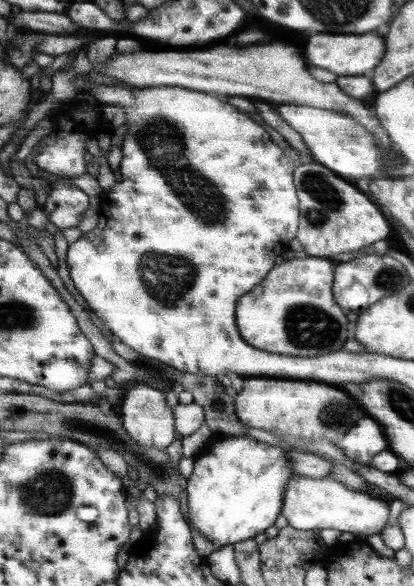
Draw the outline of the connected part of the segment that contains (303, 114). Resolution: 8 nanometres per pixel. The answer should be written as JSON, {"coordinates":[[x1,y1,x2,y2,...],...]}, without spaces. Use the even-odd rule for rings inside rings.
{"coordinates":[[289,104,274,107,283,122,287,122,287,125,299,134,314,161,323,165,324,168,329,168,337,176,345,176,345,178,367,178,369,176,368,180,378,177,379,171,385,167,386,152,377,148,375,138,353,118,341,116,333,110,323,110,323,108]]}

